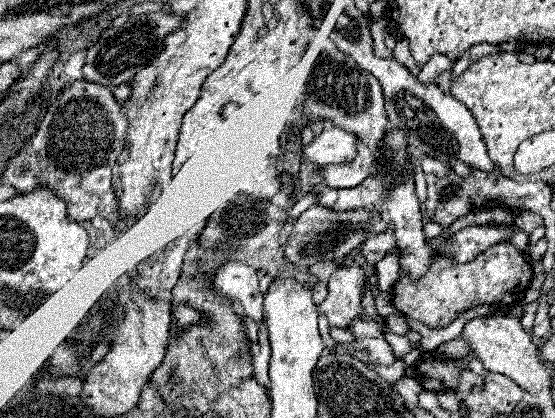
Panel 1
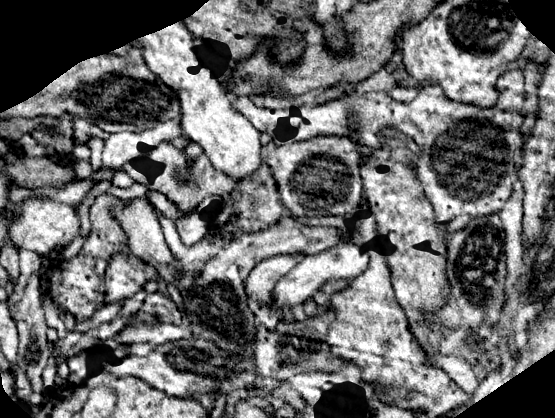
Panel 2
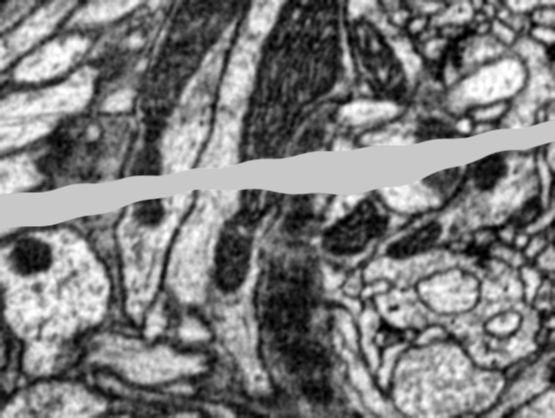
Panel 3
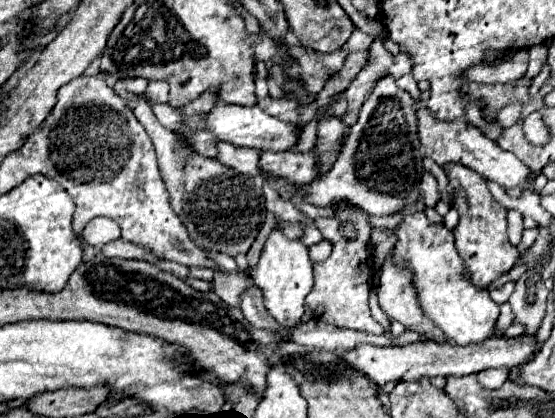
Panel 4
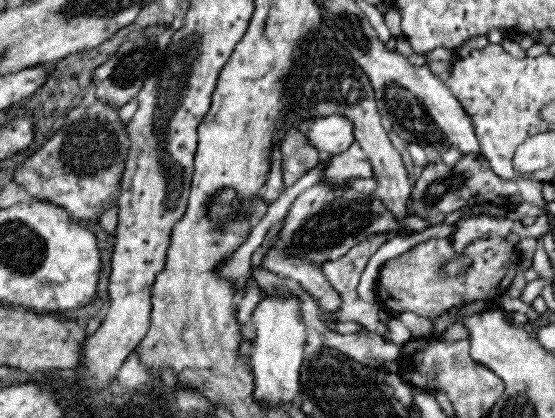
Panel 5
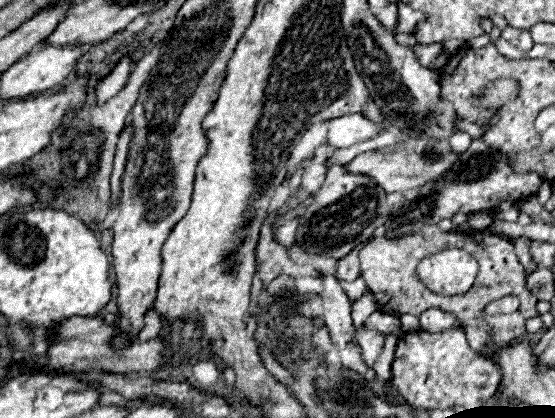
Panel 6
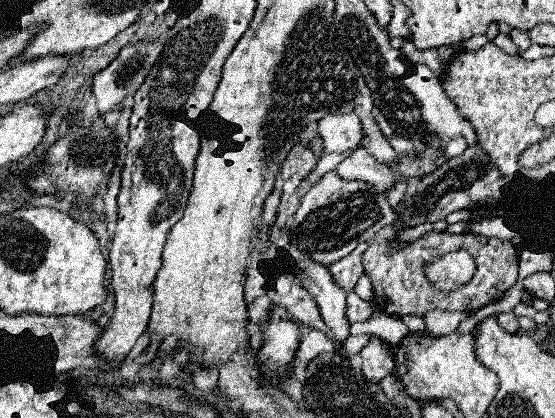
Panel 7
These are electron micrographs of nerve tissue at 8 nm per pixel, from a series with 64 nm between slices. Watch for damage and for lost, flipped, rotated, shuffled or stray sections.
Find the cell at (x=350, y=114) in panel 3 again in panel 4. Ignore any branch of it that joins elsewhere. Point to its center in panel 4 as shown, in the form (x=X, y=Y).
(x=242, y=126)

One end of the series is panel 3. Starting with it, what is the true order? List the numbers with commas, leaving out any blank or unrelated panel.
3, 6, 7, 5, 1, 2, 4

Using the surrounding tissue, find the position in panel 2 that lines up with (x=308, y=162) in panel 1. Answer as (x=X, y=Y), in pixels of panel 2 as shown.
(x=302, y=268)

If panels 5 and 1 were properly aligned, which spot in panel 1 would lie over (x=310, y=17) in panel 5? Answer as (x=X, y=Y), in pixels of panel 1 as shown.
(x=307, y=15)

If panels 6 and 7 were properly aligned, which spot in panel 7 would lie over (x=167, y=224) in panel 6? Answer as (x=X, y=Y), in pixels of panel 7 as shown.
(x=167, y=224)

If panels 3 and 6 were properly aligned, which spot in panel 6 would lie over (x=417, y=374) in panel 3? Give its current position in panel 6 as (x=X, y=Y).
(x=415, y=357)

